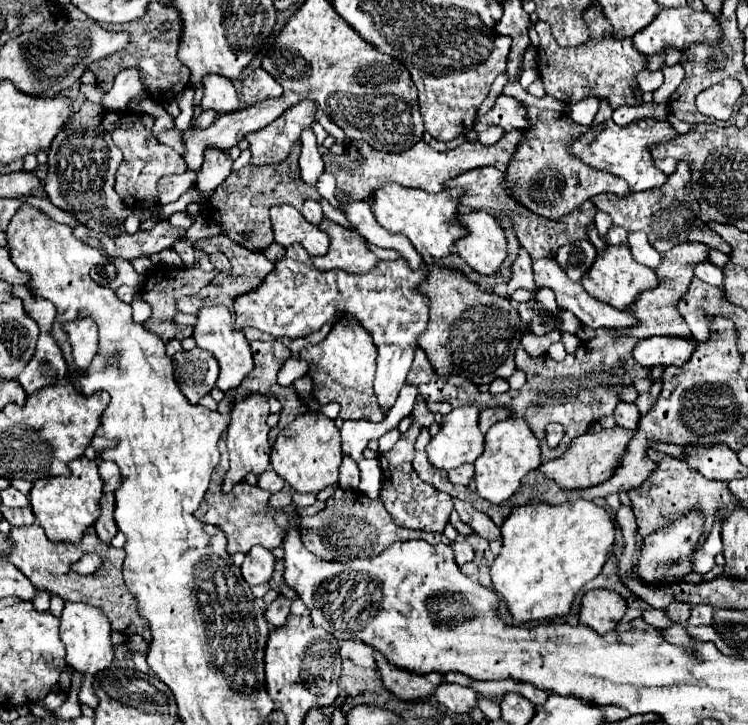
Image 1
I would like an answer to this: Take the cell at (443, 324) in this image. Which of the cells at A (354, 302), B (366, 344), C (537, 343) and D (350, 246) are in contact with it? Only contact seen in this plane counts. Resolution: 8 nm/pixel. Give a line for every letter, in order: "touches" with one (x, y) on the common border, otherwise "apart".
A: touches (428, 306)
B: apart
C: touches (520, 337)
D: apart

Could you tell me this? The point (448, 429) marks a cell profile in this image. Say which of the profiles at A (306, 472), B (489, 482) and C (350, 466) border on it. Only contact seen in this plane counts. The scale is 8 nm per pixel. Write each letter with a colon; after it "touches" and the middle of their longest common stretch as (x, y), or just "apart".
A: apart
B: touches (483, 448)
C: apart

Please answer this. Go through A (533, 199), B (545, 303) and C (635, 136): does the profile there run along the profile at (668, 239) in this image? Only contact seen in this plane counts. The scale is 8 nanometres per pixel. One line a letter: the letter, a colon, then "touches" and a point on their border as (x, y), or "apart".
A: touches (610, 192)
B: apart
C: touches (650, 188)

